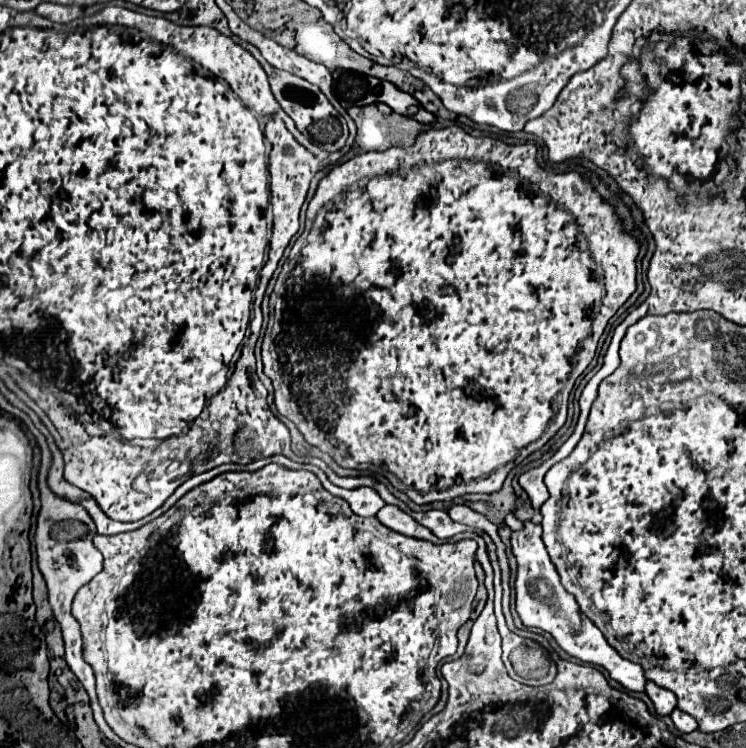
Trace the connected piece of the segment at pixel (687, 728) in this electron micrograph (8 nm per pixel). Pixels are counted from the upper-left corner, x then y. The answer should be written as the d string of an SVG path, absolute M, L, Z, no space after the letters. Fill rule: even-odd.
M674 708L672 714L670 714L670 718L672 718L674 726L680 732L692 732L692 730L696 730L696 720L692 720L692 716L686 714L686 712L682 712L680 708Z

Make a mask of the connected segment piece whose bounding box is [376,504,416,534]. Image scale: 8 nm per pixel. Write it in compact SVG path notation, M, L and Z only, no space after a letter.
M386 504L378 514L376 518L390 530L394 532L400 532L400 534L406 534L406 524L414 524L416 520L412 516L408 516L404 510L400 510L398 506L390 506Z

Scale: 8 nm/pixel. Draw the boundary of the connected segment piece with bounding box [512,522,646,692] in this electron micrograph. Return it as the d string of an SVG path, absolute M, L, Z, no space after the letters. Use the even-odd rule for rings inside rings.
M526 522L522 530L512 532L512 550L518 560L518 576L516 576L516 610L524 626L528 628L540 628L560 644L564 652L568 652L572 658L578 658L582 662L602 666L610 672L612 680L622 684L626 690L644 692L644 672L638 664L624 660L604 638L604 634L596 628L596 624L580 610L576 598L564 590L560 584L560 576L556 572L556 566L552 564L548 550L544 548L544 542L540 538L542 528L540 524Z

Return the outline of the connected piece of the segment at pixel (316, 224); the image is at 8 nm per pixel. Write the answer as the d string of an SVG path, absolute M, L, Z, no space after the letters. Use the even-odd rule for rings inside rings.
M450 126L442 130L432 128L420 134L410 148L390 148L386 152L354 156L352 160L334 166L320 180L318 190L308 204L306 228L294 242L290 256L276 278L272 292L274 314L262 342L262 360L264 374L274 386L278 412L298 426L308 444L328 452L340 466L384 474L396 490L400 490L402 484L410 484L410 488L402 488L400 492L416 504L454 500L468 493L498 492L514 466L514 458L518 456L520 464L528 454L542 448L565 424L569 396L578 374L586 370L586 364L594 358L608 320L636 290L636 254L638 242L622 230L612 206L602 202L580 174L544 172L536 164L536 148L532 144L510 146L488 136L474 138L460 126ZM582 350L592 350L592 356L584 356ZM562 390L566 390L564 398L558 398ZM430 488L444 490L438 490L440 494L428 494Z

